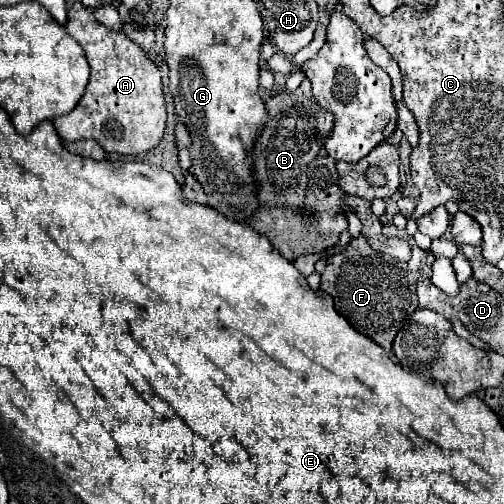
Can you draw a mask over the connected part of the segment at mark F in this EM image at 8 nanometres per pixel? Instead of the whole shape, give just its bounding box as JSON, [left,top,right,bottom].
[320,234,434,352]

